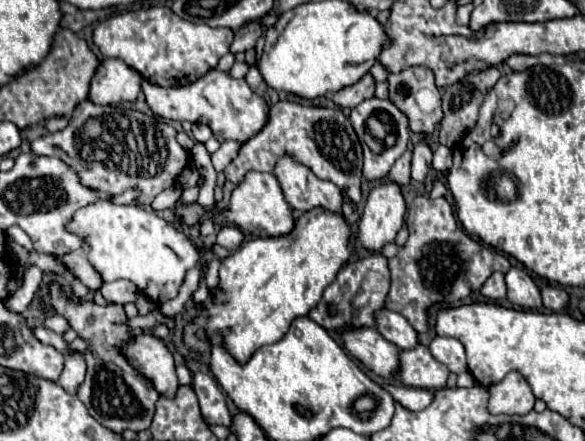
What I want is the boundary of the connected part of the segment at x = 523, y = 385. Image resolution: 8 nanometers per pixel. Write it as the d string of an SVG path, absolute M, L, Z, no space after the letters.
M509 372L501 382L489 388L489 412L493 414L527 414L533 410L535 396L519 372Z

